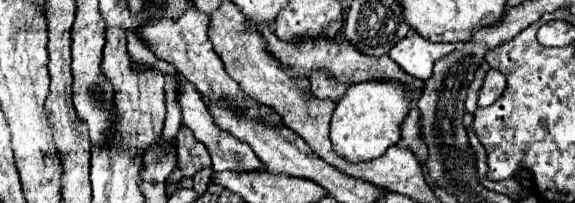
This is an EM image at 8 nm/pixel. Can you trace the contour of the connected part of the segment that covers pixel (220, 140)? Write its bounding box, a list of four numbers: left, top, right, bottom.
[178,80,266,172]

